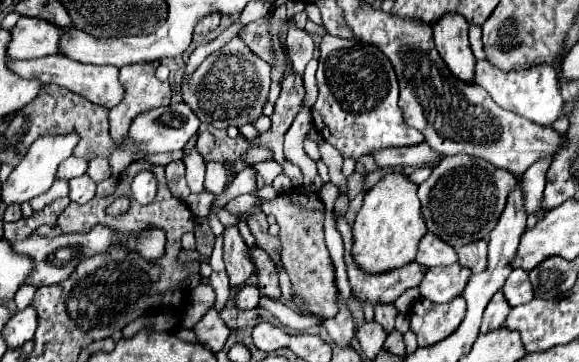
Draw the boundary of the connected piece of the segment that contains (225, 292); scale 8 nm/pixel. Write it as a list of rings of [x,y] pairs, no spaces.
[[[213,271],[209,280],[216,294],[213,307],[219,312],[230,299],[229,278],[225,271]]]

